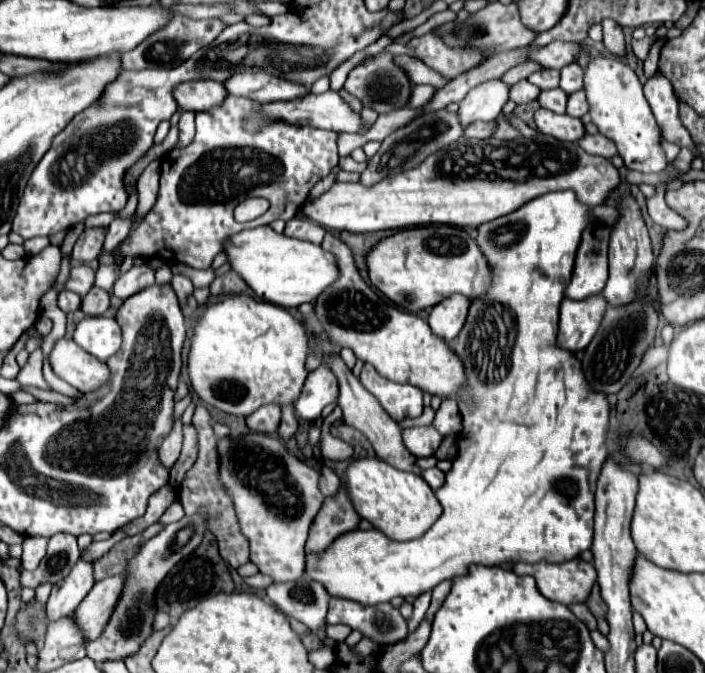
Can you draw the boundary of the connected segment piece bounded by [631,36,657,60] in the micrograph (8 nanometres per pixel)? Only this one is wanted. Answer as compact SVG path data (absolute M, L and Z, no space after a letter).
M647 36L647 38L643 38L643 40L633 40L633 42L631 42L631 48L633 48L635 56L641 58L641 60L645 60L645 58L649 56L649 48L651 48L651 44L653 44L655 40L657 40L655 36Z

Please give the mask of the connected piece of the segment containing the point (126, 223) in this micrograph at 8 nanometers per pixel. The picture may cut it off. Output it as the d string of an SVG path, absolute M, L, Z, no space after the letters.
M129 216L129 218L123 218L123 220L117 220L117 222L111 222L109 224L109 232L107 232L107 238L105 238L105 244L103 244L103 250L101 250L101 258L99 258L99 264L111 264L111 252L113 248L127 238L127 234L131 232L131 224L135 224L137 216Z

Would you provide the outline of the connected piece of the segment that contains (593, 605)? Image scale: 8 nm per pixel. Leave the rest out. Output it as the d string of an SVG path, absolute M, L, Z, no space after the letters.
M595 584L593 590L591 590L591 596L589 596L589 600L587 600L587 606L589 606L589 610L591 610L597 618L605 618L607 610L605 610L605 602L603 602L603 598L601 598L601 592L599 592L599 586L597 586L597 584Z

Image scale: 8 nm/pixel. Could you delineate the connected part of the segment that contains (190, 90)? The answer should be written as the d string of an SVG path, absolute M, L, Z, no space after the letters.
M197 80L197 82L183 82L173 90L173 98L177 98L177 106L191 112L203 112L211 106L219 104L227 96L227 90L221 82L213 80Z

